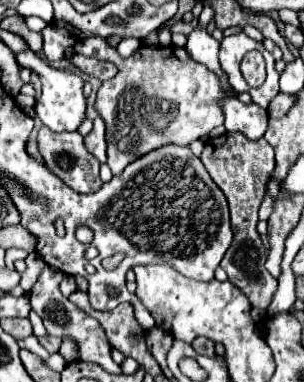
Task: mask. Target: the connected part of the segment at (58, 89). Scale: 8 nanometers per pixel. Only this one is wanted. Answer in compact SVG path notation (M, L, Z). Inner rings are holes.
M27 50L17 54L17 62L19 66L27 66L31 68L43 84L43 94L35 104L35 114L37 118L51 130L55 132L63 132L63 130L77 130L79 124L85 120L85 98L83 98L83 78L71 72L63 72L63 70L55 70L51 68L45 60L37 58L35 52Z

